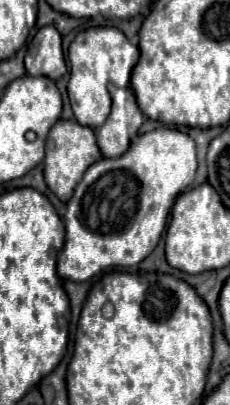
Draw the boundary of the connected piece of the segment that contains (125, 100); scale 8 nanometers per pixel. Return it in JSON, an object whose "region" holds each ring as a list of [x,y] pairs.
{"region":[[[110,87],[112,97],[112,111],[106,123],[96,131],[98,147],[102,157],[120,157],[130,145],[132,129],[142,125],[142,113],[136,105],[136,97],[130,87]]]}

